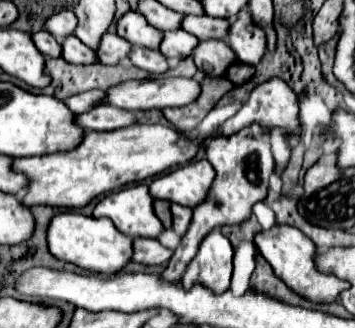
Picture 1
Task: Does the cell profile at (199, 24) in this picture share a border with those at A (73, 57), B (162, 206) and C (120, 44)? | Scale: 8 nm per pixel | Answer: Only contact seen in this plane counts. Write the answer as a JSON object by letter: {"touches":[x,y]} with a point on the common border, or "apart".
{"A":"apart","B":"apart","C":"apart"}

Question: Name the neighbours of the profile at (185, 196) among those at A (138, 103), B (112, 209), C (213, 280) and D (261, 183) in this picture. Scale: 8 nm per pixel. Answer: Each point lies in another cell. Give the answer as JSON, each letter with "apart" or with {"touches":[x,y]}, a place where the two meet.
{"A":"apart","B":{"touches":[149,192]},"C":"apart","D":{"touches":[211,184]}}

